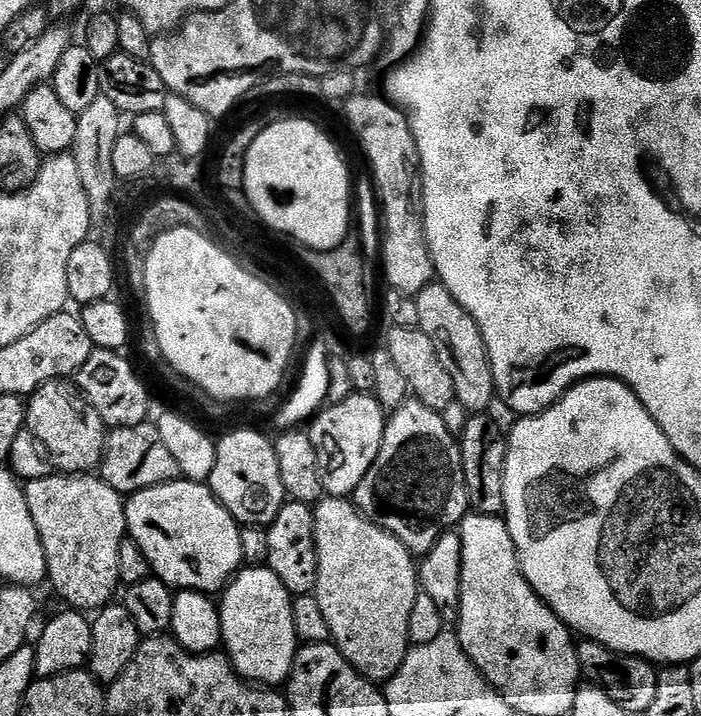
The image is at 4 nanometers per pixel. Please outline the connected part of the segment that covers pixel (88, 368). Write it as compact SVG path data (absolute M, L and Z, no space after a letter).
M105 348L93 350L90 358L86 358L86 366L76 371L74 383L86 403L98 410L109 429L138 426L149 419L148 392L131 362L120 352L107 352Z

